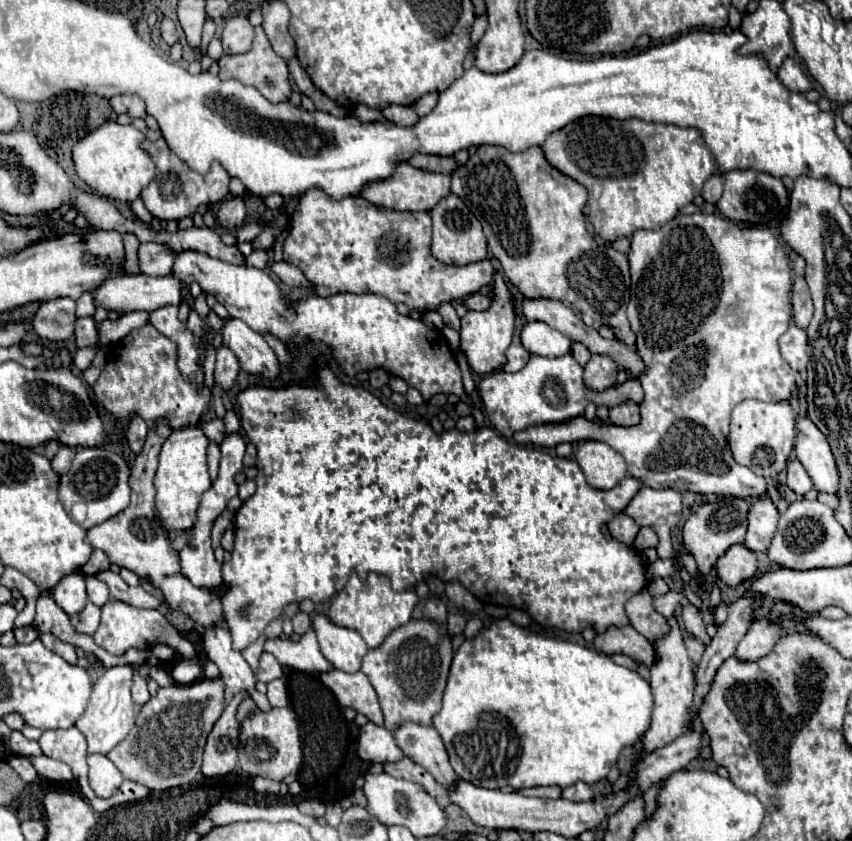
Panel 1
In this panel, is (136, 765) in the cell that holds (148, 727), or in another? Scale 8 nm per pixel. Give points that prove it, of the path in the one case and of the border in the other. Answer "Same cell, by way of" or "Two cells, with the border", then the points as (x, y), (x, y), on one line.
Same cell, by way of (143, 746)

